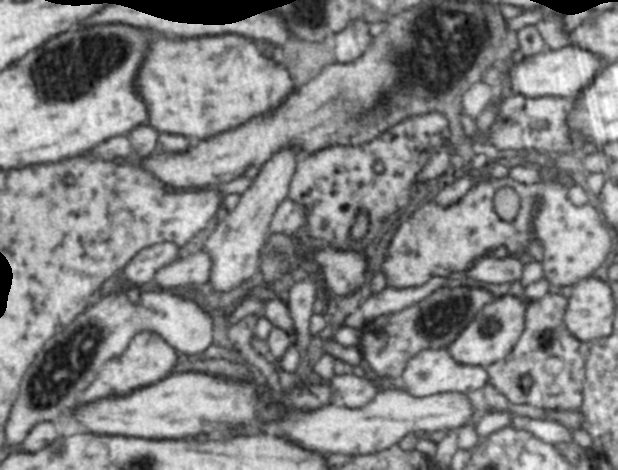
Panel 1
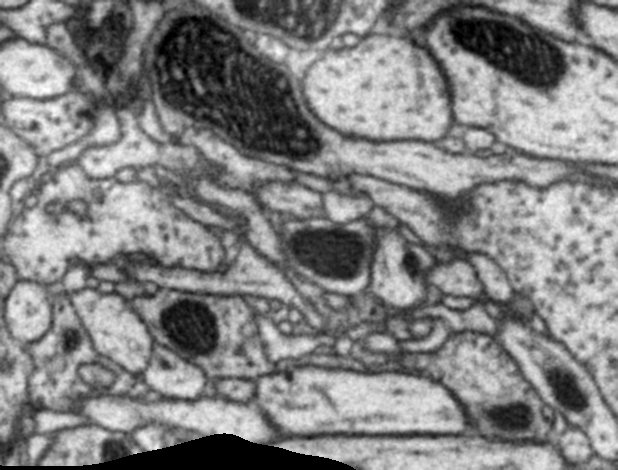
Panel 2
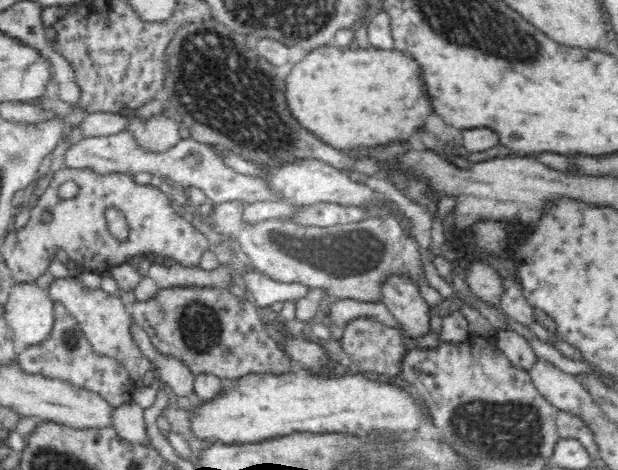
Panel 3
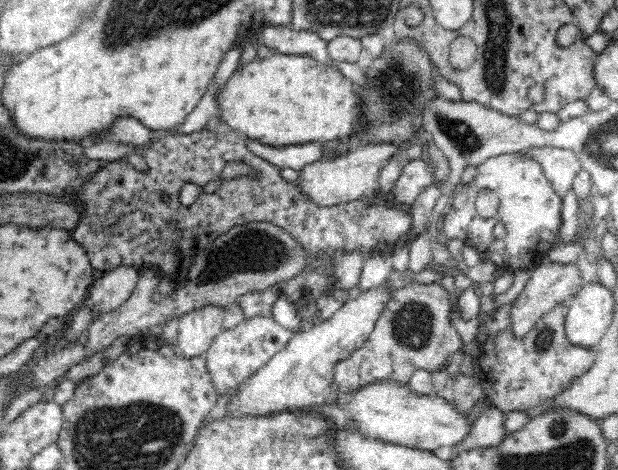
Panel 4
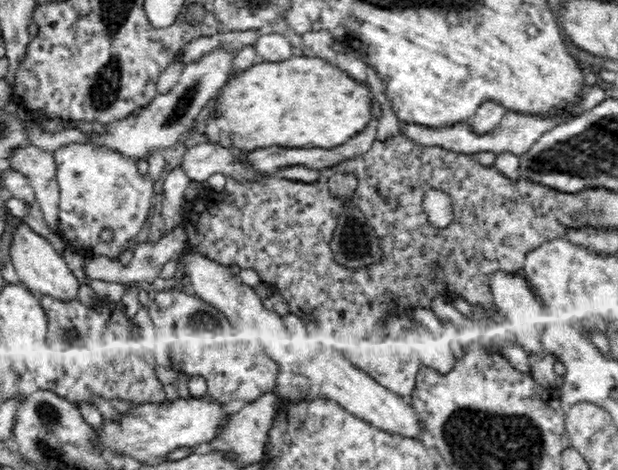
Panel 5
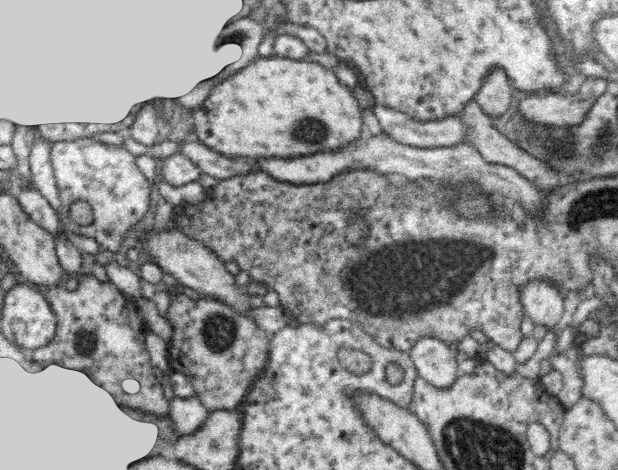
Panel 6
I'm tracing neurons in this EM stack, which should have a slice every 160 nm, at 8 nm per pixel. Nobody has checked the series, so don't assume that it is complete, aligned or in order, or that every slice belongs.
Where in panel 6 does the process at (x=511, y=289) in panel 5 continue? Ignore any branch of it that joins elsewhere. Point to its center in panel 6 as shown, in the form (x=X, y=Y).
(x=541, y=303)

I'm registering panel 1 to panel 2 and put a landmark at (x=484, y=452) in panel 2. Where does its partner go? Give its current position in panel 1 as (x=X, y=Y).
(x=133, y=452)

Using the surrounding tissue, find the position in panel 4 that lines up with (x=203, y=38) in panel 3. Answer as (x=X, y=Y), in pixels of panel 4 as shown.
(x=414, y=38)

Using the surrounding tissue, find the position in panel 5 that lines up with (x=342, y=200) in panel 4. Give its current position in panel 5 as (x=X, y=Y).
(x=269, y=201)

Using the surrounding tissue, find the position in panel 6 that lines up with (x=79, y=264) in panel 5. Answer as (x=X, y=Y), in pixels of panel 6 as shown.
(x=85, y=263)

